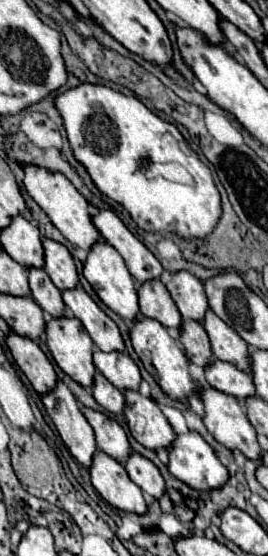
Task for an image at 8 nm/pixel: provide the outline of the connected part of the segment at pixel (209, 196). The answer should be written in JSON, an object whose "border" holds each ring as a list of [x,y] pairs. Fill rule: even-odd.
{"border":[[[81,83],[59,93],[55,107],[63,117],[75,159],[87,167],[97,189],[121,203],[141,229],[165,231],[171,227],[181,237],[205,237],[213,231],[221,215],[219,191],[209,167],[187,145],[173,123],[159,119],[137,97],[97,83]],[[145,161],[175,161],[193,175],[193,185],[147,179],[141,171]]]}

